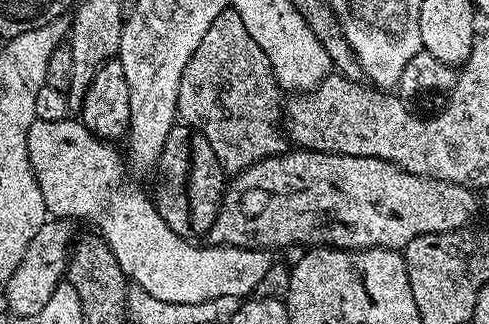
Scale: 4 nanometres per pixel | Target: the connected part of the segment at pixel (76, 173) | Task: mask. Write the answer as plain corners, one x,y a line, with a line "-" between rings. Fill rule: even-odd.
69,118
58,122
36,119
28,131
26,146
38,190
42,190
42,198
49,213
59,214
64,218
100,216
99,235
104,243
110,246
114,258
118,258
118,266
122,266
125,276
137,289
155,299
172,303
200,303
220,302
223,296
244,298
255,293
268,275
273,257
267,251
258,248
235,248
229,244
199,248
196,244
188,244
196,242
189,242
185,237
174,234
174,230
170,230
170,226
162,222
156,205
152,203
145,189
143,192
132,184
120,184
124,180
125,168
121,153
119,156
109,141
95,136
79,119

